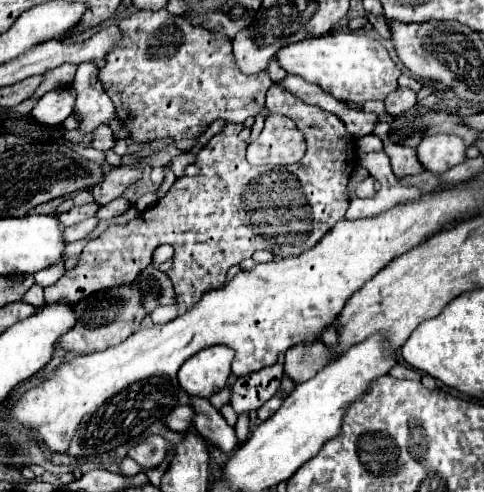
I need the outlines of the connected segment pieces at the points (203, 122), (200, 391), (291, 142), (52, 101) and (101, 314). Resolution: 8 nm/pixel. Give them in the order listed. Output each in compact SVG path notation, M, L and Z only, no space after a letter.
M160 9L160 11L138 11L134 15L130 15L128 19L120 21L120 27L124 27L124 41L120 41L110 53L105 57L106 67L100 69L100 81L108 93L108 97L114 101L116 105L116 111L118 111L118 119L122 121L124 127L130 129L130 137L134 141L154 141L154 139L164 139L164 137L172 137L176 143L176 147L180 151L190 151L194 147L194 139L206 131L206 127L216 121L216 119L224 119L224 121L230 121L230 123L244 123L248 117L254 117L260 113L260 109L264 107L264 97L266 97L266 91L270 89L272 85L272 79L268 77L266 71L260 71L260 73L254 73L254 75L244 75L238 67L236 67L236 61L234 61L234 55L232 55L232 43L228 37L224 35L208 35L208 31L204 31L202 27L196 27L192 25L186 17L180 17L180 15L172 15L168 13L166 9Z
M208 347L180 367L178 383L190 397L210 399L228 383L232 359L234 351L230 347Z
M266 115L266 127L262 129L258 138L251 141L246 150L246 159L252 165L292 165L298 163L304 157L304 135L300 135L300 131L296 129L296 125L292 123L292 119L282 117L282 115Z
M74 87L52 89L38 101L30 115L44 125L58 125L66 121L66 117L74 111L74 103L76 103Z
M126 285L108 291L98 291L78 301L74 305L74 315L76 315L76 325L58 339L58 347L82 355L82 353L102 351L106 347L120 345L122 341L126 341L140 327L142 319L146 317L146 311L140 307L140 291L136 291L136 287Z

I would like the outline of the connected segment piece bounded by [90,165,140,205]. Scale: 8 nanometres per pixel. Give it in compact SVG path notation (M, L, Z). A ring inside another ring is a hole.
M122 165L122 167L114 167L102 183L94 185L90 191L94 195L94 201L100 203L100 205L106 205L110 203L112 199L120 197L128 185L132 185L134 181L140 179L140 171L138 171L138 165Z

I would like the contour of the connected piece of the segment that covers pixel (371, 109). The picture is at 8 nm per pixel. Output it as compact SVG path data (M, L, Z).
M368 101L368 103L364 103L362 109L368 111L368 113L376 113L376 115L382 117L384 121L392 121L392 117L386 115L386 109L384 109L384 103L382 103L382 101Z

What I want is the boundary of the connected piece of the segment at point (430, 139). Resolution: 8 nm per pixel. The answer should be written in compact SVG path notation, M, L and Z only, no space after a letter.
M424 135L416 151L424 169L434 173L466 161L466 143L458 135Z

